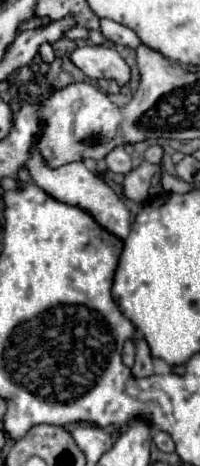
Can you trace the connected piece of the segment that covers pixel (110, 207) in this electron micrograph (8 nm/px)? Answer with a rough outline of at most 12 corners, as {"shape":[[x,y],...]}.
{"shape":[[32,151],[36,185],[84,209],[118,239],[130,233],[126,205],[84,161],[50,169]]}

